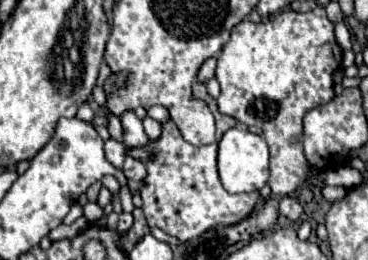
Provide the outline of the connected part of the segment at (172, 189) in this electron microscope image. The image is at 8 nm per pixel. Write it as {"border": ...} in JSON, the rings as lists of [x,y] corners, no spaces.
{"border":[[[173,122],[163,124],[163,132],[157,142],[151,142],[153,156],[145,160],[147,178],[141,180],[141,198],[145,218],[151,228],[161,228],[165,234],[183,242],[199,238],[203,232],[215,226],[237,224],[251,214],[259,204],[259,192],[229,194],[217,174],[217,142],[207,146],[193,146],[181,138],[179,128]]]}

